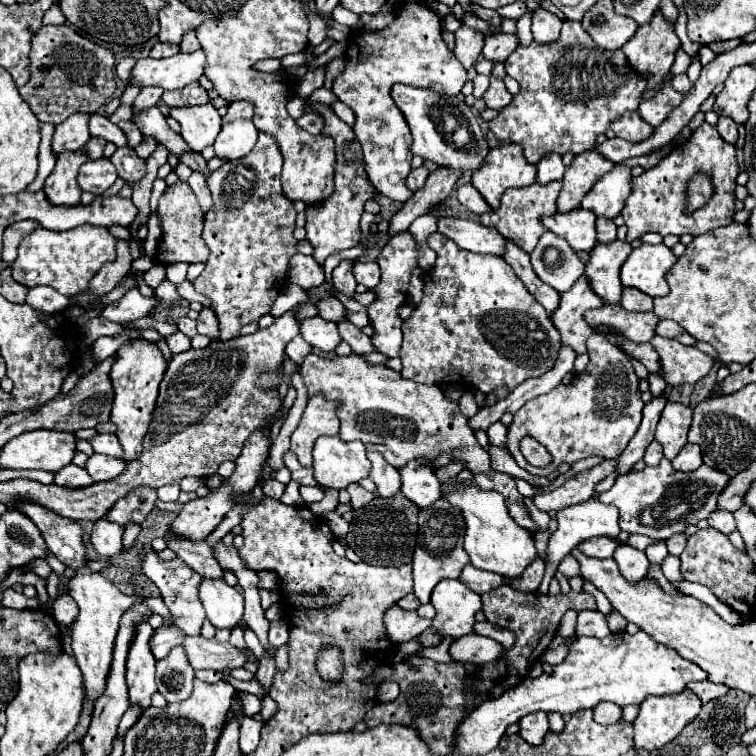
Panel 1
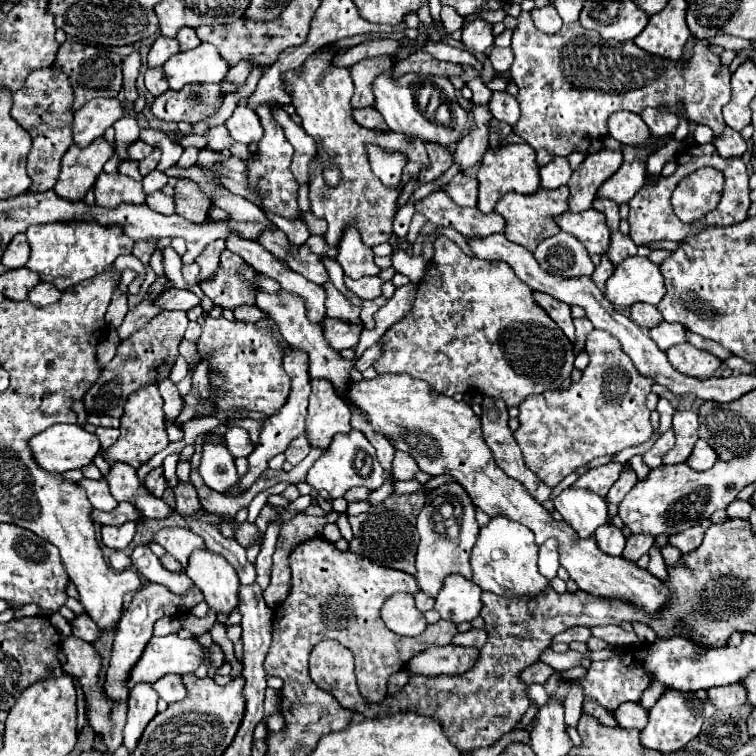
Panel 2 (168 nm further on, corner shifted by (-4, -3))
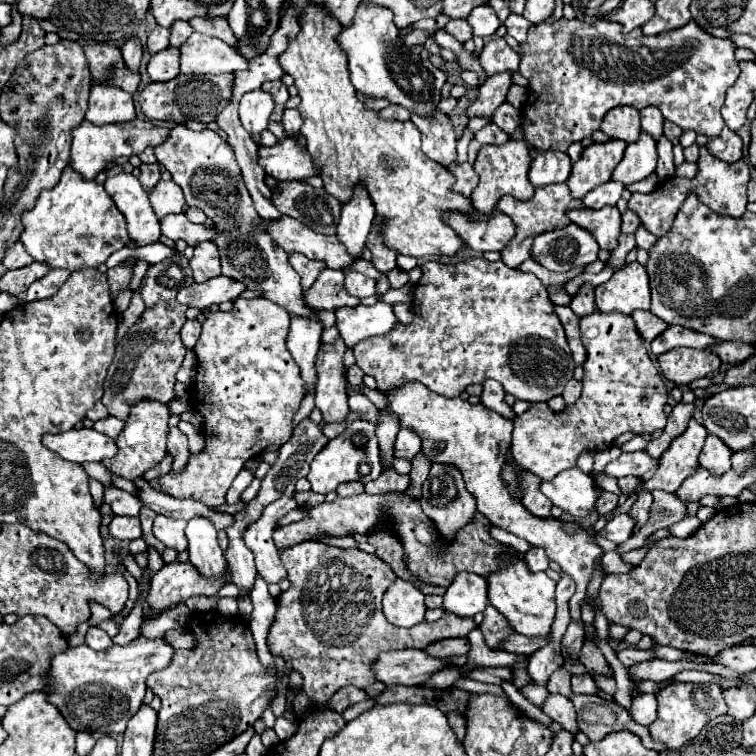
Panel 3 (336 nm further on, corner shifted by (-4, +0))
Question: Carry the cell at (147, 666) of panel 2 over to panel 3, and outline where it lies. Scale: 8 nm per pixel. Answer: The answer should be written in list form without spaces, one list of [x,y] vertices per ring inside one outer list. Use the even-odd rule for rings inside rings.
[[[144,636],[132,640],[126,646],[112,646],[104,652],[96,652],[88,646],[76,646],[68,648],[64,654],[56,654],[50,664],[50,674],[46,676],[44,692],[48,692],[48,700],[60,710],[60,714],[68,720],[70,728],[76,732],[98,732],[100,734],[122,734],[126,728],[126,722],[138,712],[142,706],[144,694],[146,694],[146,678],[162,670],[170,664],[174,654],[174,648],[168,646],[162,638],[158,640],[146,640]]]

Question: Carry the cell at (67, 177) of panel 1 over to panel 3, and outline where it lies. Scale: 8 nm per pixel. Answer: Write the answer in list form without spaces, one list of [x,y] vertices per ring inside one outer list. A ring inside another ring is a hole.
[[[82,120],[78,128],[72,130],[72,154],[70,154],[70,166],[82,174],[84,178],[96,178],[110,162],[114,162],[120,156],[132,156],[144,152],[148,146],[158,146],[168,138],[168,128],[156,126],[150,120],[130,120],[124,124],[104,124],[96,126],[88,120]]]

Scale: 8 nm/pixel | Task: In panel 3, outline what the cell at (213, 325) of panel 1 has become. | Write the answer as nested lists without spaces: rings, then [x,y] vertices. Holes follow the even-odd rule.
[[[240,298],[234,302],[228,312],[210,312],[202,324],[202,334],[194,346],[198,358],[198,374],[192,384],[192,408],[204,418],[204,450],[200,454],[190,454],[182,470],[170,470],[162,476],[160,488],[174,498],[192,498],[206,506],[226,504],[226,492],[232,486],[236,474],[242,470],[244,462],[260,456],[268,446],[282,446],[292,434],[292,420],[300,408],[304,392],[304,380],[298,366],[294,364],[288,348],[286,334],[290,326],[290,314],[284,312],[278,304],[272,304],[264,298],[246,300]]]

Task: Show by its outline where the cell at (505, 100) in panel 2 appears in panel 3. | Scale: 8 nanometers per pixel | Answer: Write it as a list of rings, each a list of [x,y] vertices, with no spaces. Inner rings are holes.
[[[504,102],[504,104],[492,114],[492,122],[494,122],[500,130],[504,130],[506,134],[512,134],[512,132],[520,126],[520,112],[518,112],[512,104]]]

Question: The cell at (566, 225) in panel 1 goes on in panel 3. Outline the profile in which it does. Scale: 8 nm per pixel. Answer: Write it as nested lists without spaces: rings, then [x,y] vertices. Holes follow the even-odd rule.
[[[608,206],[600,210],[590,210],[590,208],[570,210],[568,218],[574,224],[590,230],[598,240],[600,248],[604,250],[616,248],[620,236],[620,210],[616,206]]]

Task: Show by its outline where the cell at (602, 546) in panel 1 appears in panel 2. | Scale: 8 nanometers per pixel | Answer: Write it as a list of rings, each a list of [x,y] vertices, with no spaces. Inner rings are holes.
[[[612,523],[600,527],[594,533],[594,539],[596,539],[600,551],[604,551],[608,555],[620,555],[624,551],[624,545],[626,545],[626,539],[624,539],[622,531],[616,529]]]

